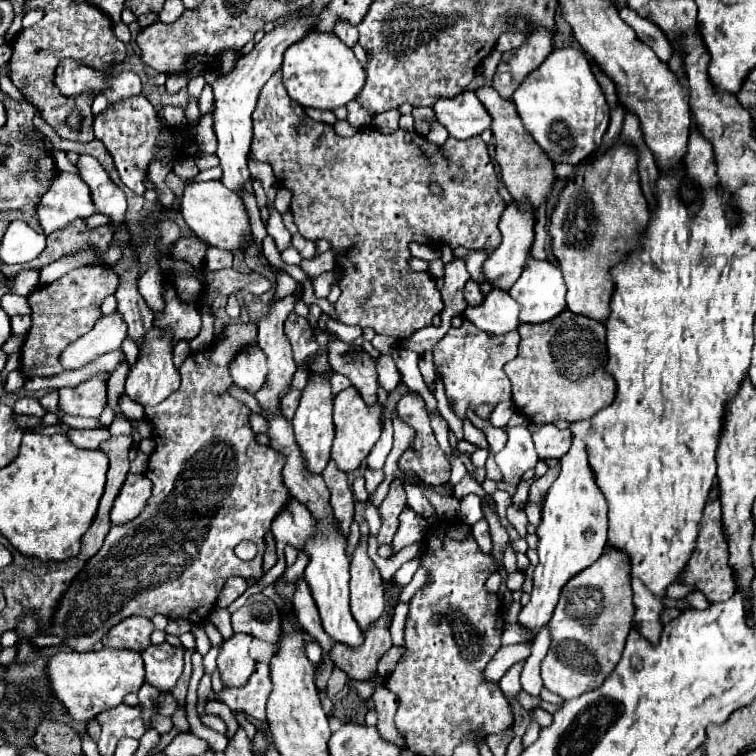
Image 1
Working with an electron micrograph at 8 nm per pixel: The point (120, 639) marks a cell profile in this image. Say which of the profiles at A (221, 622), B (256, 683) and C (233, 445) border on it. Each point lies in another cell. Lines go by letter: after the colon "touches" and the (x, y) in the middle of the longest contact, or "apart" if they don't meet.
A: apart
B: apart
C: touches (124, 619)

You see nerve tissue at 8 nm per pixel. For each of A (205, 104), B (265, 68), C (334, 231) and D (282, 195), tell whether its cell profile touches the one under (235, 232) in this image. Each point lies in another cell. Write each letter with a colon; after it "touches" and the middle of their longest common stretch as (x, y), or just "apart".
A: apart
B: touches (228, 188)
C: apart
D: apart

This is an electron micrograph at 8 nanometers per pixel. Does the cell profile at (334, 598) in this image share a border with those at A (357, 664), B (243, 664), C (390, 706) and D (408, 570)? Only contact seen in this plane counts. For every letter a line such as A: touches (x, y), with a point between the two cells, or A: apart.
A: touches (351, 646)
B: apart
C: apart
D: apart

